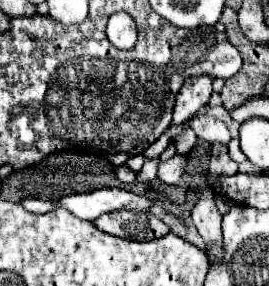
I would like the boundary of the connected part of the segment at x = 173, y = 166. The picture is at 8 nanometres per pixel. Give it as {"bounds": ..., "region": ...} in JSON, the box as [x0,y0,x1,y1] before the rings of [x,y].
{"bounds":[158,154,188,184],"region":[[[176,154],[174,158],[170,158],[166,162],[160,162],[158,178],[162,182],[166,182],[166,184],[176,184],[182,178],[182,174],[184,174],[186,164],[188,164],[188,158],[182,156],[182,154]]]}

